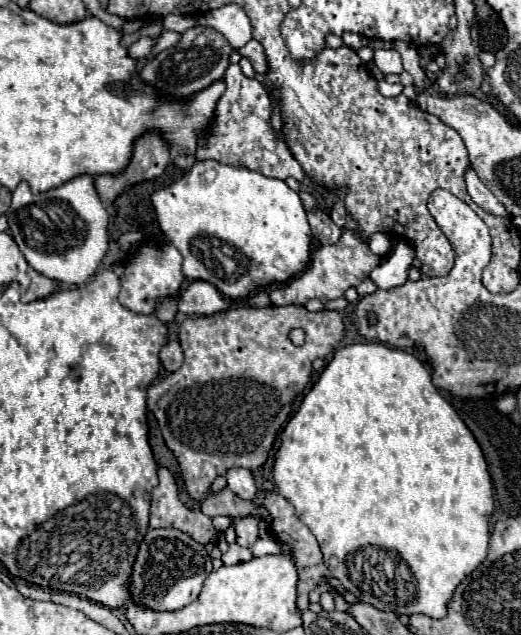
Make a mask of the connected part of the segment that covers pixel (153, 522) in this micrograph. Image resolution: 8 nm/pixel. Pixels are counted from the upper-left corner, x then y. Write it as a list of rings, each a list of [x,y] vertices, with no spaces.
[[[167,468],[157,472],[159,484],[151,490],[151,514],[149,528],[177,528],[189,534],[195,542],[207,544],[217,536],[211,518],[203,512],[189,510],[177,494],[177,484]]]

